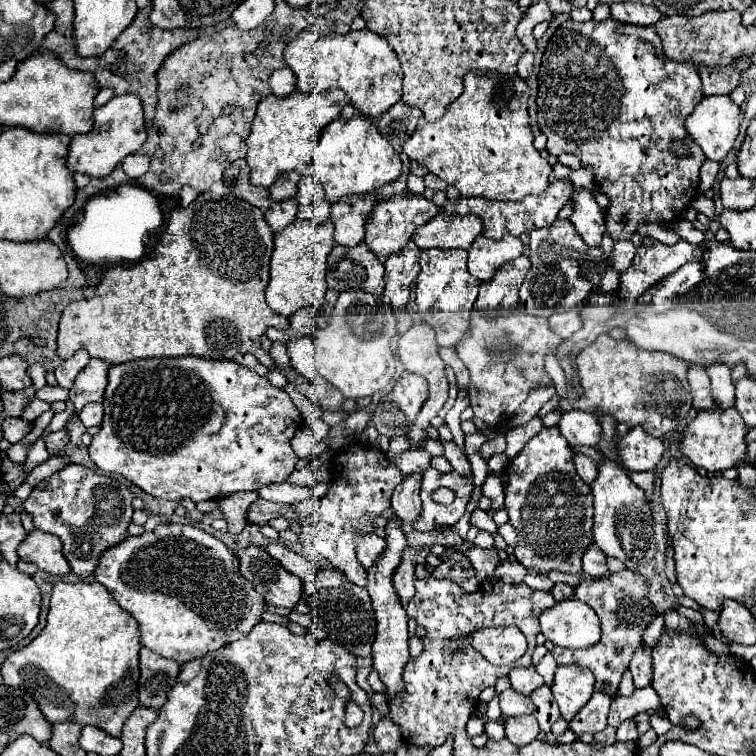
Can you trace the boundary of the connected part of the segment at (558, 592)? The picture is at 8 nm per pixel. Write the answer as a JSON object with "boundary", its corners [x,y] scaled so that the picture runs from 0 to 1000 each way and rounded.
{"boundary":[[[738,771],[738,774],[733,774],[733,779],[728,784],[735,790],[735,795],[746,795],[746,792],[757,792],[759,790],[759,776]]]}

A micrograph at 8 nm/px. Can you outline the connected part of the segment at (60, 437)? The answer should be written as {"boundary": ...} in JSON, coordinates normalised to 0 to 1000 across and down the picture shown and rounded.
{"boundary":[[[87,567],[71,570],[71,573],[66,573],[66,575],[58,578],[58,586],[61,586],[61,591],[66,597],[77,597],[77,594],[85,594],[93,586],[93,575],[90,575]]]}

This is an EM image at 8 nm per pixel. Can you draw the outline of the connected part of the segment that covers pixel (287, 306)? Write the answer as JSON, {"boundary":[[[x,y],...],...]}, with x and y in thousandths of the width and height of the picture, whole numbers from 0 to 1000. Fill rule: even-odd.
{"boundary":[[[434,287],[431,295],[426,298],[415,298],[410,292],[386,292],[386,298],[381,298],[376,306],[362,311],[362,335],[360,335],[360,345],[357,345],[357,374],[352,382],[352,398],[354,403],[373,419],[384,419],[386,414],[392,414],[394,409],[402,406],[415,406],[423,409],[431,401],[431,340],[442,327],[442,298]]]}

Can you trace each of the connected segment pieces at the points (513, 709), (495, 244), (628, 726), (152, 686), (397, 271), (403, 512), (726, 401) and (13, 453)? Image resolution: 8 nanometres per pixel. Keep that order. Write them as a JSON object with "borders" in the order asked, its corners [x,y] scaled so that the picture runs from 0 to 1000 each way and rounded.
{"borders":[[[[669,911],[667,917],[661,917],[661,935],[667,948],[698,946],[704,943],[704,925],[693,922],[690,917],[683,917],[680,911]]],[[[635,311],[619,337],[619,358],[624,361],[624,366],[630,366],[632,372],[648,372],[667,348],[675,348],[690,337],[690,321],[677,311],[664,316]]],[[[825,954],[820,962],[817,962],[817,980],[823,980],[823,983],[828,983],[828,980],[844,980],[844,967],[841,967],[841,956],[839,954]]],[[[188,856],[185,861],[185,906],[183,925],[188,935],[212,938],[220,930],[222,914],[228,911],[233,896],[238,890],[238,880],[233,874],[222,874],[198,858]]],[[[542,319],[526,340],[513,340],[508,353],[511,353],[511,385],[508,393],[516,396],[516,403],[521,414],[529,414],[537,409],[540,396],[542,396],[542,374],[550,369],[556,348],[556,329]]],[[[558,626],[534,628],[532,639],[519,652],[519,673],[521,679],[540,692],[548,692],[556,681],[556,642],[558,642]]],[[[939,483],[937,496],[942,501],[942,528],[950,544],[971,538],[971,507],[966,501],[966,488],[960,483]]],[[[24,585],[13,590],[13,593],[8,597],[13,608],[21,612],[32,611],[32,594],[34,594],[34,599],[37,599],[37,591],[32,589],[29,585]]]]}

